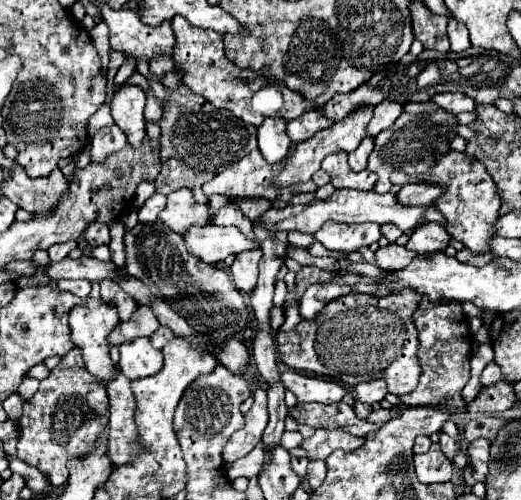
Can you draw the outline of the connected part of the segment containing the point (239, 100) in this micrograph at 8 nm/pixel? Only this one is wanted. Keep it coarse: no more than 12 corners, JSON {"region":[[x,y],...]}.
{"region":[[172,20],[184,84],[246,124],[264,82],[224,56],[222,34]]}

